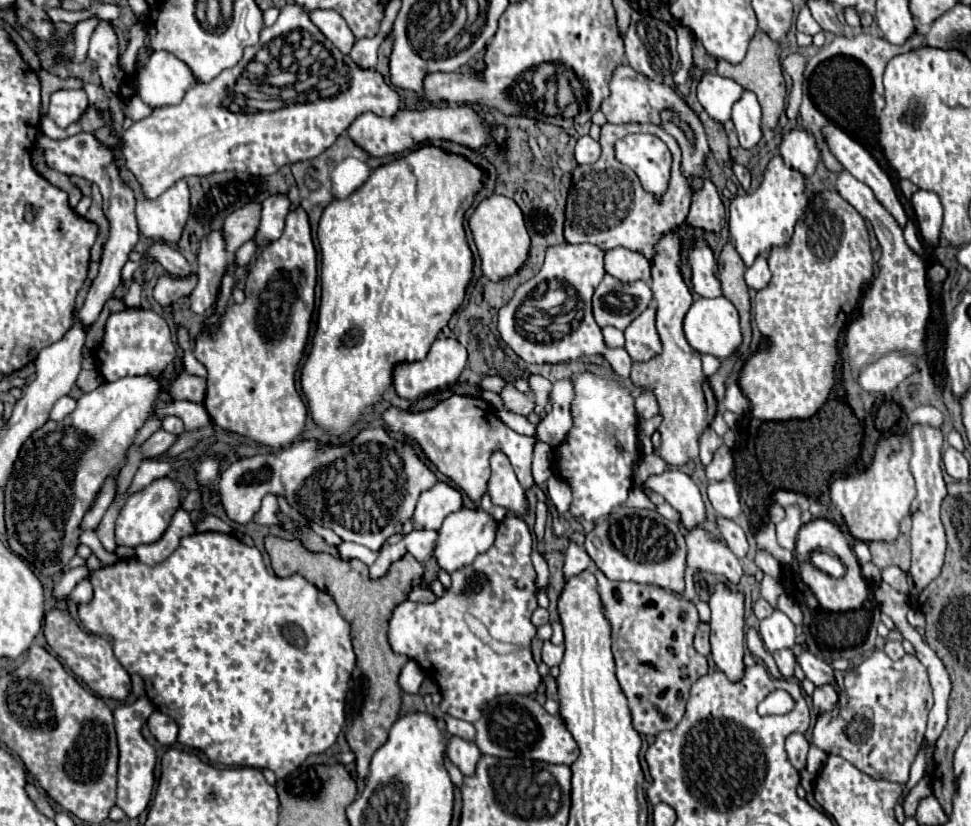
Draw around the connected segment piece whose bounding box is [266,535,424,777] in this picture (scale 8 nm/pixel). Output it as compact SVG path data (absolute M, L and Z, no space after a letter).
M274 535L266 537L266 551L270 555L272 569L278 577L300 573L316 587L328 591L334 597L340 615L352 625L356 669L352 673L352 687L346 703L344 733L350 749L356 755L358 777L366 777L374 751L386 743L388 731L392 723L398 719L400 693L402 693L398 687L398 675L404 663L408 661L406 655L394 653L388 645L386 639L388 619L392 615L392 607L404 601L412 587L420 585L424 569L412 555L406 553L402 559L390 565L386 575L370 579L368 567L358 559L342 561L340 557L334 557L330 553L312 553L300 543L300 539L280 539Z

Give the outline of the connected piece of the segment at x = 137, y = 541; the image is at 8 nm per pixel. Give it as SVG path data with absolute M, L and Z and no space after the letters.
M168 477L156 479L152 485L144 487L142 491L138 491L126 499L126 505L120 509L118 519L116 519L116 543L126 545L126 547L156 543L168 529L178 505L180 505L178 485Z

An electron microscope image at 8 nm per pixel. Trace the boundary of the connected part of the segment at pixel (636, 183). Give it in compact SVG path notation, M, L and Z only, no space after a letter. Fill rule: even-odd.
M602 125L600 135L602 155L592 165L578 165L572 175L572 189L568 193L568 205L566 205L566 221L564 221L564 237L568 243L592 243L600 249L608 251L614 247L626 247L630 251L642 253L646 259L652 259L654 255L654 243L656 239L670 231L676 225L682 225L688 209L690 209L690 189L686 179L680 175L680 147L678 143L662 131L658 125ZM630 133L650 133L660 137L670 153L672 153L672 173L668 189L656 197L654 193L648 193L636 173L620 163L614 155L614 143Z

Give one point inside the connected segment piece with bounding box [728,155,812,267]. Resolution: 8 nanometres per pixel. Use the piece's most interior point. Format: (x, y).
(758, 221)

